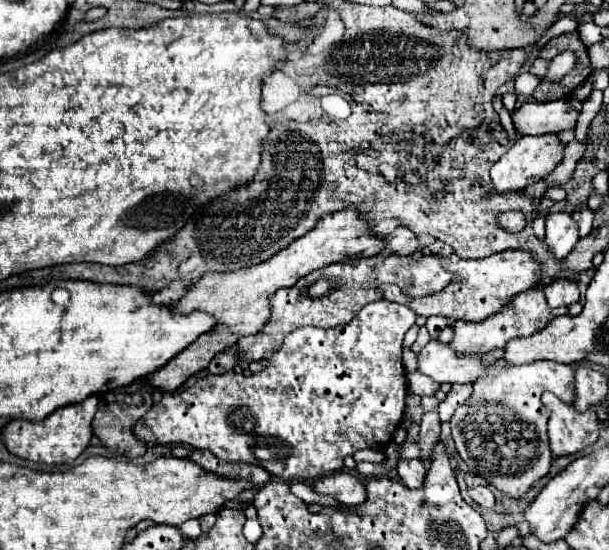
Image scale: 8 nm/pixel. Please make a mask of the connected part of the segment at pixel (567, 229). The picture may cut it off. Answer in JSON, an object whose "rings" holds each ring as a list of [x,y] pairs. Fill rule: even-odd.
{"rings":[[[556,212],[546,216],[546,244],[556,258],[566,258],[578,238],[578,224],[572,214]]]}

